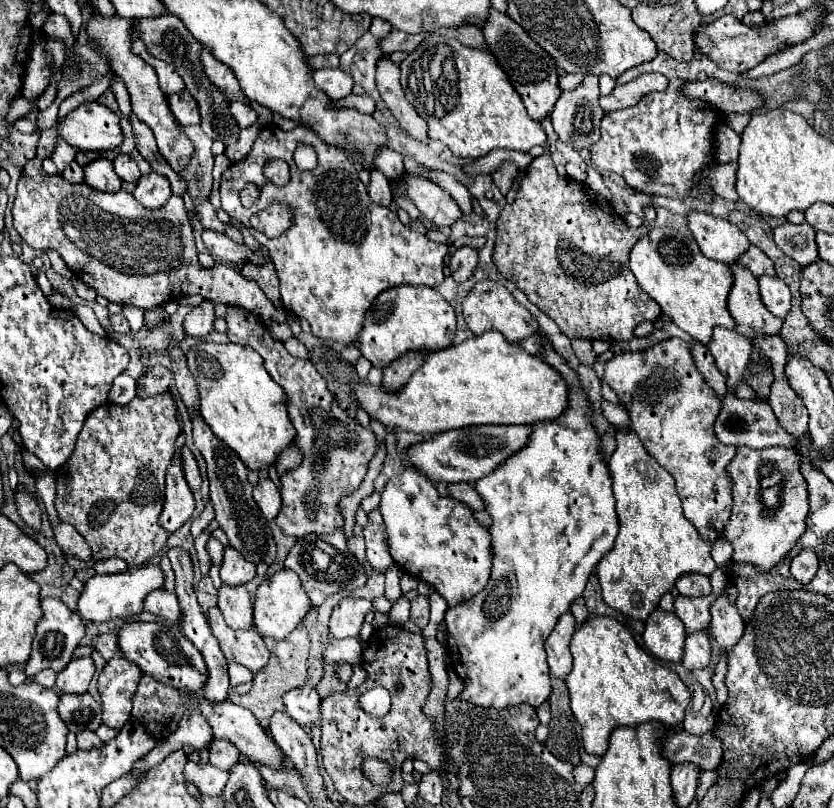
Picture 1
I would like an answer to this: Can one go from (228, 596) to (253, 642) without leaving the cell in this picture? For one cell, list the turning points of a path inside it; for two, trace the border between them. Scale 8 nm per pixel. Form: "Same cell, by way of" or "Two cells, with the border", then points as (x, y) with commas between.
Two cells, with the border (217, 605), (223, 614), (225, 623), (231, 629), (249, 630), (254, 628)

